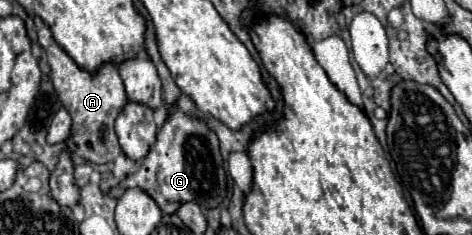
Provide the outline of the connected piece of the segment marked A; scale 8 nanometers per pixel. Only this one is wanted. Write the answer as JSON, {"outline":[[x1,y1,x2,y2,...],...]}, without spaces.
{"outline":[[42,24,38,28,38,40,48,56,48,64,52,68,52,84,56,88,56,94,58,94,62,106,72,116,72,130,66,140,68,150,72,150,74,154,82,156,84,160,88,160,92,164,112,162,122,152,116,132,114,132,114,120,128,100,116,64,106,62,104,66,98,68,98,72,88,72,88,70,80,68,64,52,64,48,56,44,56,40,52,38,52,32,46,24]]}

